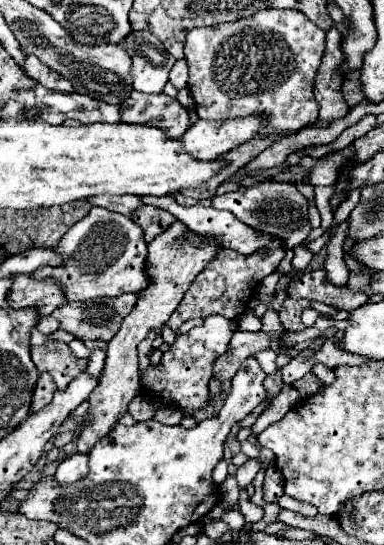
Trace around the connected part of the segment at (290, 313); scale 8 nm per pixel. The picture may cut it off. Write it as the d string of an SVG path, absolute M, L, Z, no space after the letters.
M286 298L286 300L284 300L284 306L282 306L282 310L278 312L278 316L280 316L280 322L284 324L284 328L286 328L288 332L300 332L300 330L304 330L304 324L302 324L302 320L300 320L300 314L302 314L306 308L310 308L310 302L312 302L312 300L304 300L304 298L300 298L300 300Z

